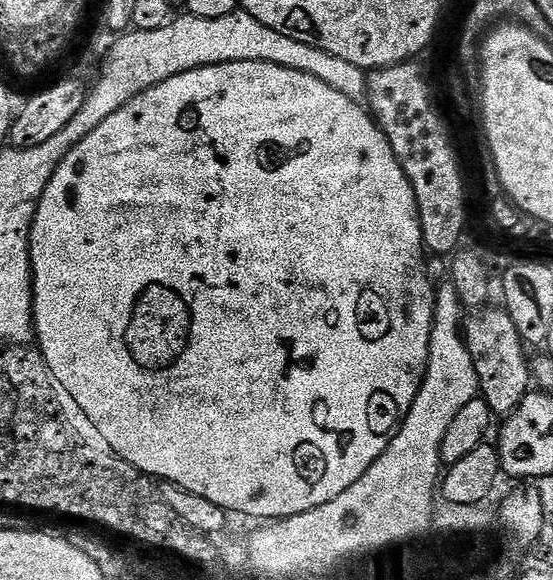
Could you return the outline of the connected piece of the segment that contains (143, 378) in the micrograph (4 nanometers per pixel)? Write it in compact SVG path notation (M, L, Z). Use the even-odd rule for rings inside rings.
M224 62L216 66L204 66L196 70L188 70L184 74L176 74L176 78L168 78L132 98L128 106L120 106L112 118L104 118L88 138L84 138L72 151L58 163L58 168L52 174L48 186L38 203L34 221L30 227L30 265L34 279L34 336L36 347L46 359L46 365L56 374L60 386L76 398L76 406L88 414L92 426L104 434L108 446L124 458L136 470L158 482L175 484L192 494L200 494L200 498L208 498L208 502L216 502L226 513L243 512L246 516L255 516L258 522L273 522L285 520L287 516L304 514L308 510L316 510L316 506L324 506L324 502L332 502L332 498L340 498L352 482L360 482L364 474L388 450L394 441L394 435L402 428L408 410L412 410L412 402L416 402L416 394L422 388L422 380L426 376L426 367L430 359L430 335L434 325L434 297L436 284L428 275L428 253L422 243L422 223L418 217L418 203L414 197L412 186L392 150L390 140L378 127L378 121L357 100L340 94L340 90L332 90L328 82L320 82L320 78L312 78L312 74L304 74L304 70L290 70L288 66L276 66L272 62Z

